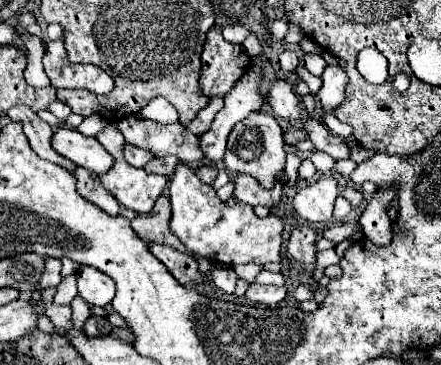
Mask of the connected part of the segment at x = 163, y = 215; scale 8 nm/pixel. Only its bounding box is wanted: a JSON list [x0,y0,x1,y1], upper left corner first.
[120,195,184,251]

